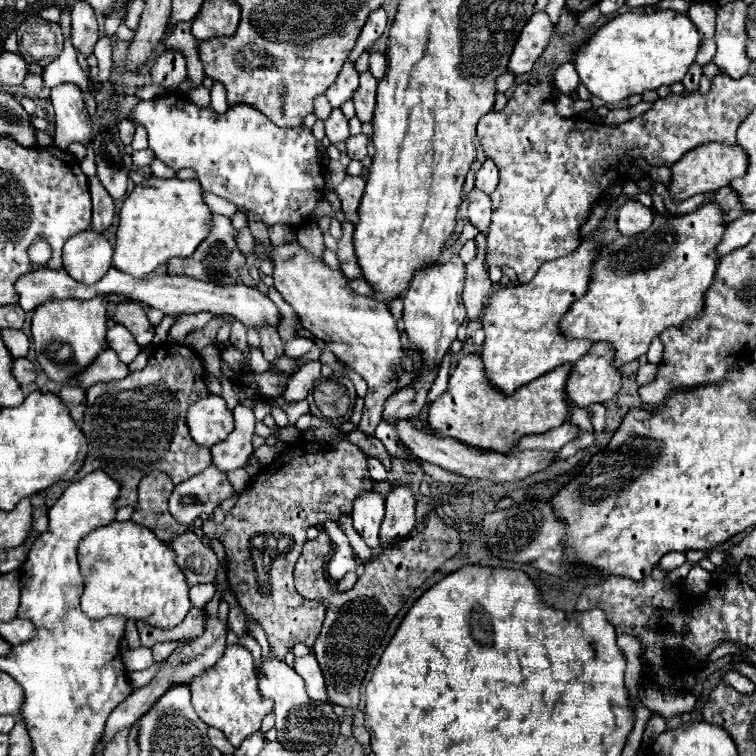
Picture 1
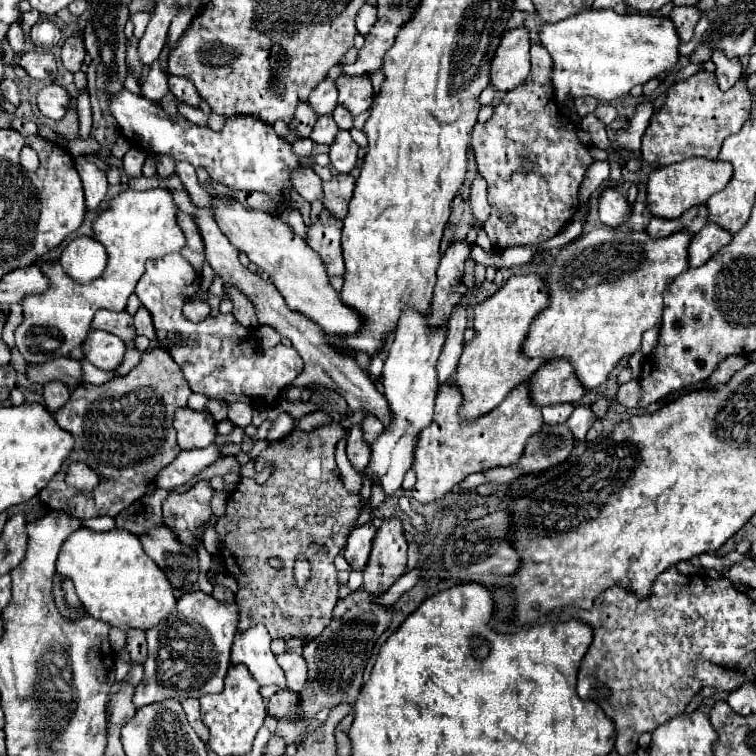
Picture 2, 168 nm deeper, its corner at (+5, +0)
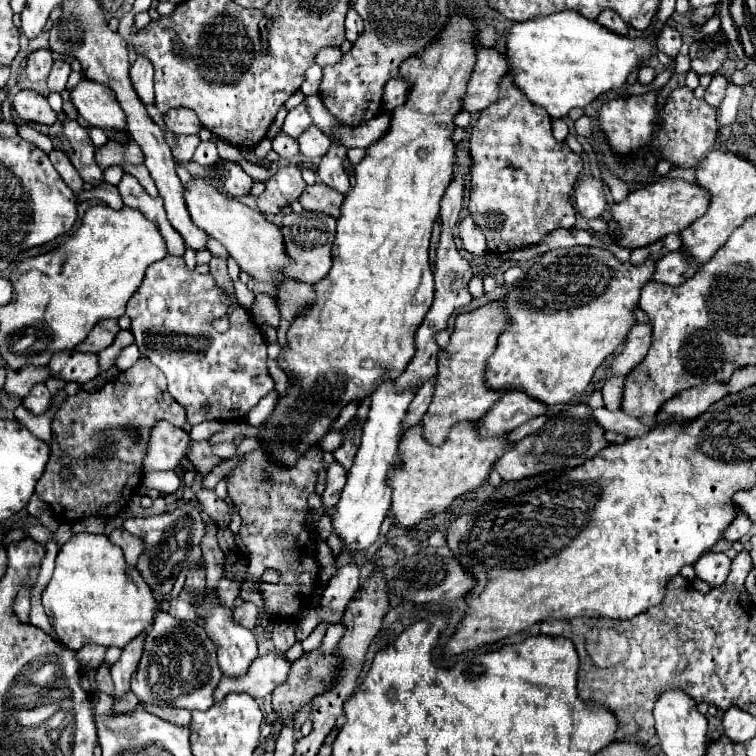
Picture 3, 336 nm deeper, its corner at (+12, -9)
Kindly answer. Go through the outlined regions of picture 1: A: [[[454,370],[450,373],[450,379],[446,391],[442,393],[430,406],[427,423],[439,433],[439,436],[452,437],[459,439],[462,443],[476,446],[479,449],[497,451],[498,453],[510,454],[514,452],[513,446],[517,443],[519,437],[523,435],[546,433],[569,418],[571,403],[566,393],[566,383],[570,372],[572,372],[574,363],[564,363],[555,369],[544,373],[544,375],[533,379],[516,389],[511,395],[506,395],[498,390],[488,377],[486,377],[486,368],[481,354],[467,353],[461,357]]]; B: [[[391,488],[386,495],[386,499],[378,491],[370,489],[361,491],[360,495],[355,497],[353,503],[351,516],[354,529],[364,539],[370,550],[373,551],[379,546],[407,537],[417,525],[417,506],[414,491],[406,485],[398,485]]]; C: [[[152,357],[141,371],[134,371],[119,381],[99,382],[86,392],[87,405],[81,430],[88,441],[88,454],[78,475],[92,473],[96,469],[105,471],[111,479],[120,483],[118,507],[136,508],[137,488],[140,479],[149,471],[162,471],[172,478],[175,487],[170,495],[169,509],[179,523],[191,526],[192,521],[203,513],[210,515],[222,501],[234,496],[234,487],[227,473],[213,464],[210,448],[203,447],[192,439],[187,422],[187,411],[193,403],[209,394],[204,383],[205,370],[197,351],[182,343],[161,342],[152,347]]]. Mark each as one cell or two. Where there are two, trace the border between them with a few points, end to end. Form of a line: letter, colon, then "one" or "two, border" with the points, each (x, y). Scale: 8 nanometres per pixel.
A: one
B: two, border (385, 499), (383, 519), (379, 529), (381, 545)
C: two, border (212, 464), (198, 474), (194, 474), (175, 485)

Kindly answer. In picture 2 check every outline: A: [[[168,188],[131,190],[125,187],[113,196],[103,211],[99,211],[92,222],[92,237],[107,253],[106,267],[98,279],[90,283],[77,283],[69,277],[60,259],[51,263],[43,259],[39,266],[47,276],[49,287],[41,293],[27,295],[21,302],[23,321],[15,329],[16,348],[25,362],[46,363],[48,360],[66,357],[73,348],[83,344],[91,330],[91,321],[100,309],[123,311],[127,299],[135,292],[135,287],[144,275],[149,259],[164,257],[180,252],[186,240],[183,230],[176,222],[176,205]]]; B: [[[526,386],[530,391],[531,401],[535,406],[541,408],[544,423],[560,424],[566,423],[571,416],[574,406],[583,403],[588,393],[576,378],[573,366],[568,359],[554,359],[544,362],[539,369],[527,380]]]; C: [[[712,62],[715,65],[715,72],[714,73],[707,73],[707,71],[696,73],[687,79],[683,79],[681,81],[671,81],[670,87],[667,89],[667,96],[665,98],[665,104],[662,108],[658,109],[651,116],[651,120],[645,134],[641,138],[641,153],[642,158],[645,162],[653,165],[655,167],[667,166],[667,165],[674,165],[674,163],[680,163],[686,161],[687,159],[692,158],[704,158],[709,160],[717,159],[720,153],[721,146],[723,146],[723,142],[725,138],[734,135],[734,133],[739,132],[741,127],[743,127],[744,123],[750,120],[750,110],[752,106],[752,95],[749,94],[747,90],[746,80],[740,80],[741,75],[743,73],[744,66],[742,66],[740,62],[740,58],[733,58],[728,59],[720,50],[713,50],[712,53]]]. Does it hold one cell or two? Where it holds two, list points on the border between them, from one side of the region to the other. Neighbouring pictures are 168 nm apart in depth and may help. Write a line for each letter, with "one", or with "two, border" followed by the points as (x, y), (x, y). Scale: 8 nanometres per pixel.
A: one
B: two, border (574, 405), (572, 403), (557, 403), (540, 407)
C: two, border (714, 73), (715, 82), (721, 90), (731, 88), (740, 80)

